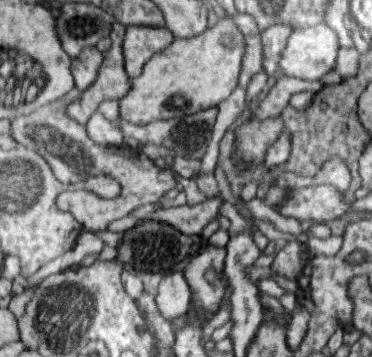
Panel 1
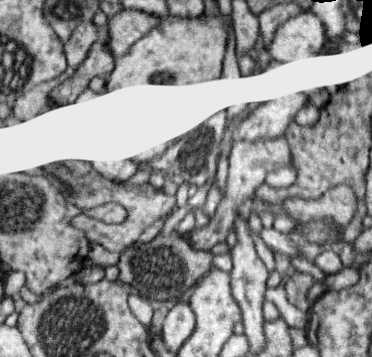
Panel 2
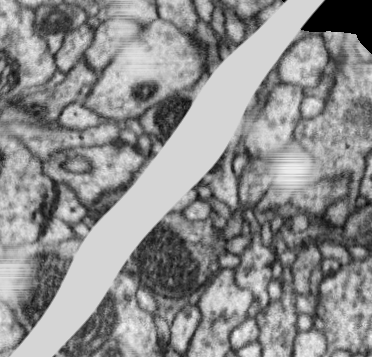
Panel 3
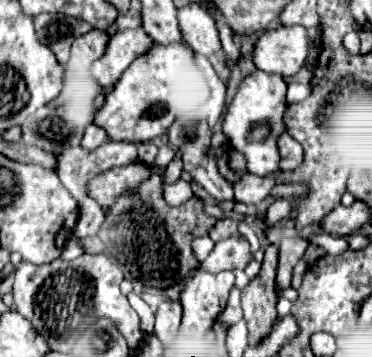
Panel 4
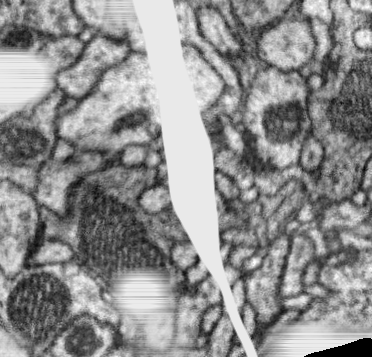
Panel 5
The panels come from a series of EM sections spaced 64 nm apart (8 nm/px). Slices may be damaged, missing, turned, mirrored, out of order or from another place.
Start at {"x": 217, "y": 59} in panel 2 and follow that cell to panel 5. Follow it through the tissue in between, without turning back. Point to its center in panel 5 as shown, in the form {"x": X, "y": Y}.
{"x": 142, "y": 96}

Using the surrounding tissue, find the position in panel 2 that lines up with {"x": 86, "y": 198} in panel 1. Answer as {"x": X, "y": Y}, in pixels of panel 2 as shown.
{"x": 94, "y": 224}

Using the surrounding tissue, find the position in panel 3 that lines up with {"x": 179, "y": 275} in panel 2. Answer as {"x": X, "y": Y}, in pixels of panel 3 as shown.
{"x": 189, "y": 268}

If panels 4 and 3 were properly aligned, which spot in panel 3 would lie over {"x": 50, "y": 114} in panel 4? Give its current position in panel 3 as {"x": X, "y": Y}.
{"x": 31, "y": 98}

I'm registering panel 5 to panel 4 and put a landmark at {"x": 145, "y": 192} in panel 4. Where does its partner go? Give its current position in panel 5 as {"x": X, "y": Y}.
{"x": 120, "y": 200}

